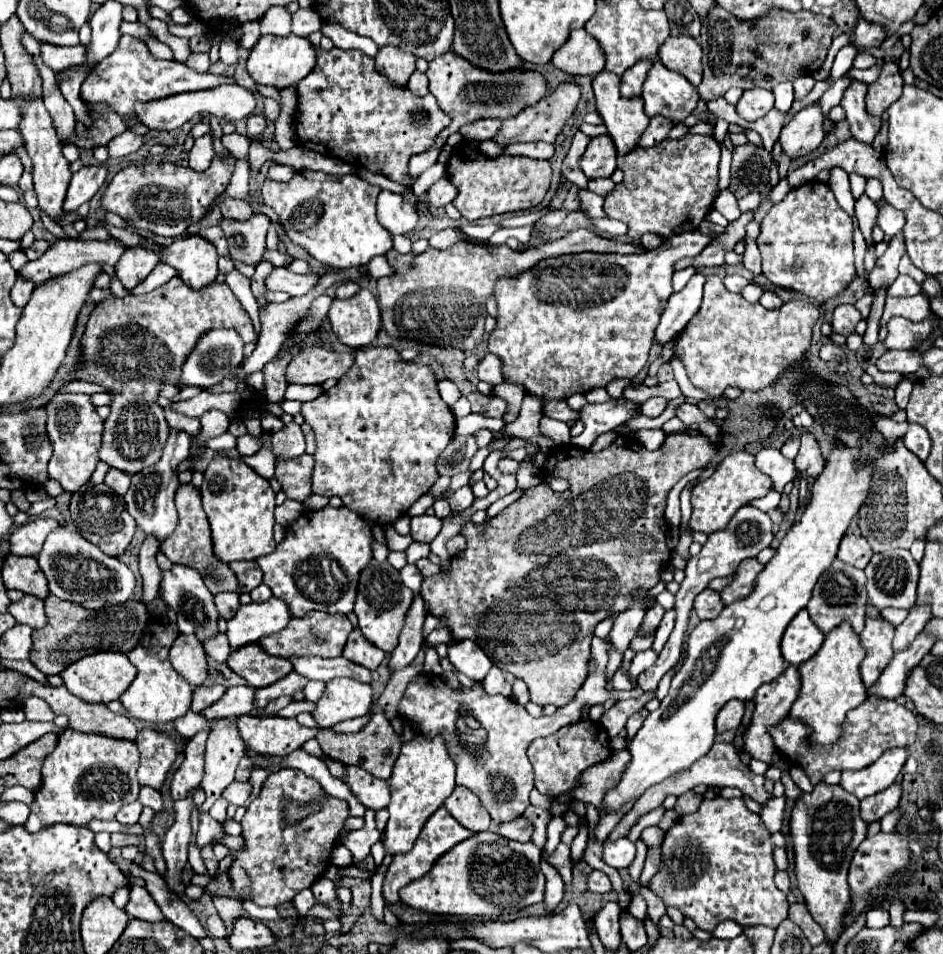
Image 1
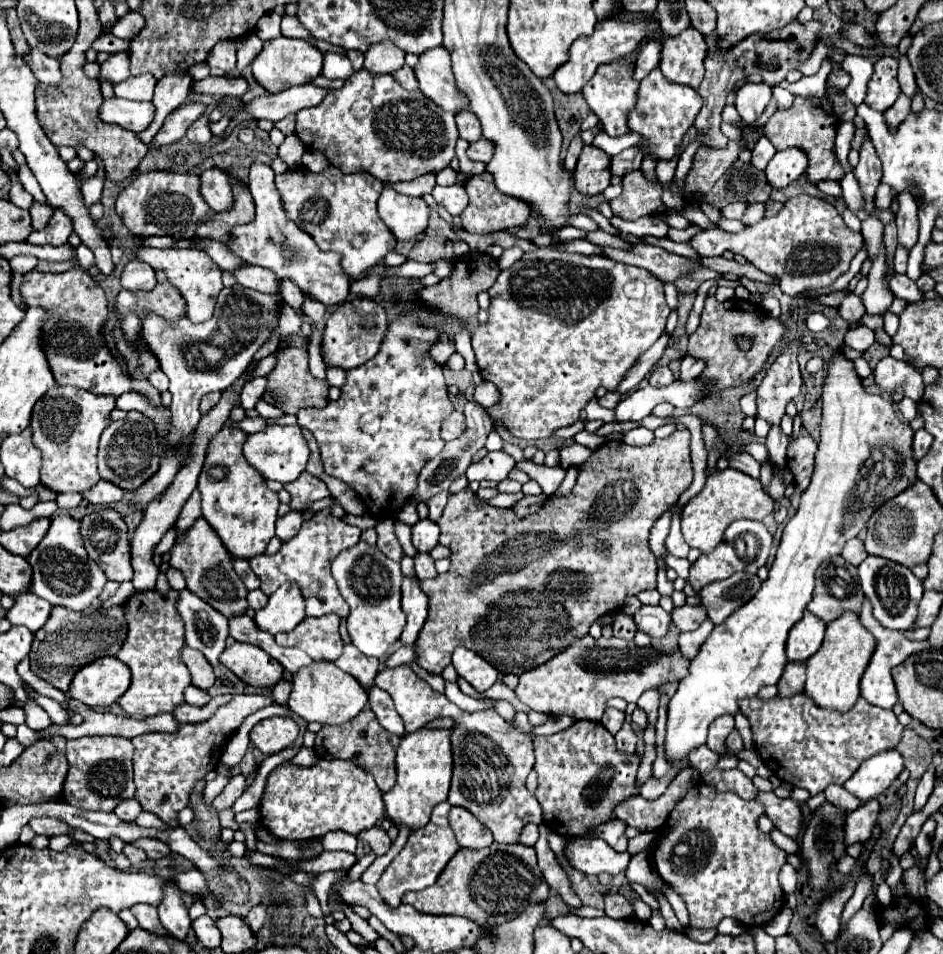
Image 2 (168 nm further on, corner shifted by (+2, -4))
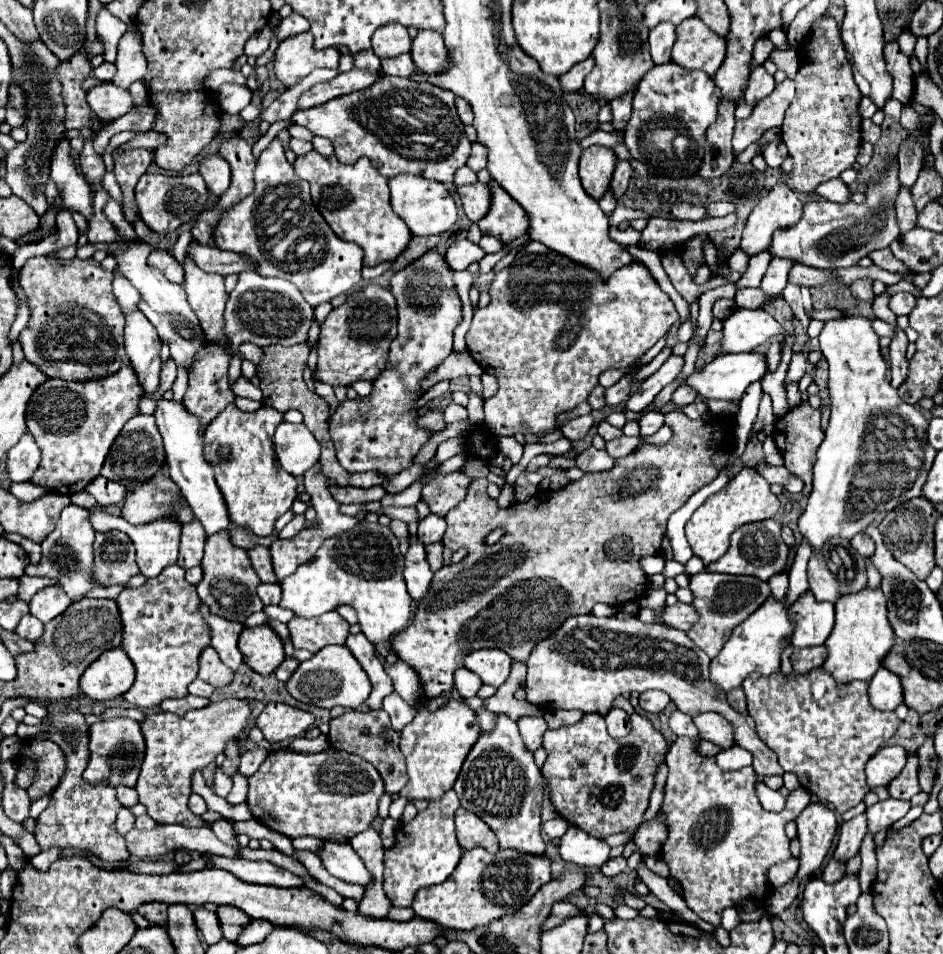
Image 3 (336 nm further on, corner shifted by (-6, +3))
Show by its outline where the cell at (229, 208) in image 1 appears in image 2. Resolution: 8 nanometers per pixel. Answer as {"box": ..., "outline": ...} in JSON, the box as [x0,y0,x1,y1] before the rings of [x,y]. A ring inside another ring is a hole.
{"box":[201,167,231,213],"outline":[[[213,167],[201,173],[201,195],[215,213],[231,209],[231,191],[231,183],[221,169]]]}

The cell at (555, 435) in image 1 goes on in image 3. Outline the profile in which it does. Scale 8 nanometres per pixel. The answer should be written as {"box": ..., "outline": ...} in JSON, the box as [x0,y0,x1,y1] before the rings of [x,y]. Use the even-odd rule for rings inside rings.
{"box":[597,420,623,442],"outline":[[[605,420],[597,426],[597,432],[599,432],[599,436],[601,436],[605,442],[609,442],[609,440],[613,440],[613,438],[619,438],[619,436],[623,434],[619,428],[611,426],[611,424],[609,424],[609,422],[605,422]]]}

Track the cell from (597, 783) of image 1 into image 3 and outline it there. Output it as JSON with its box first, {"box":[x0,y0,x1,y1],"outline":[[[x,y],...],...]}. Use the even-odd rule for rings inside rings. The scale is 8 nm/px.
{"box":[633,814,667,856],"outline":[[[657,814],[657,818],[653,818],[649,824],[641,824],[633,842],[637,844],[637,850],[643,856],[657,856],[659,848],[665,844],[667,838],[667,826],[663,824],[661,814]]]}

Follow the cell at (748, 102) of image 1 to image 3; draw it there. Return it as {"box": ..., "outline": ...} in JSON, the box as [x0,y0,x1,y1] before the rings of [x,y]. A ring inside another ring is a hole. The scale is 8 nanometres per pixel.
{"box":[745,66,775,104],"outline":[[[755,66],[751,70],[751,78],[749,78],[749,86],[745,90],[745,102],[747,104],[757,104],[759,100],[763,100],[765,96],[769,96],[775,88],[775,80],[771,74],[767,74],[767,70],[763,66]]]}

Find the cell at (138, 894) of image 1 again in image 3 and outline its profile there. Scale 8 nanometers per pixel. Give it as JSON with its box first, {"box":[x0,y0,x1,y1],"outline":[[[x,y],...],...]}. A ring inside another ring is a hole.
{"box":[137,902,167,926],"outline":[[[147,902],[147,904],[139,906],[137,912],[143,918],[147,918],[151,924],[159,924],[159,926],[167,924],[167,904],[163,904],[163,902]]]}

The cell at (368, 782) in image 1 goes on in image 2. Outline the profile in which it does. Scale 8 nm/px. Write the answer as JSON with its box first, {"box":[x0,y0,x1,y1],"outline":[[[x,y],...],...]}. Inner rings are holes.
{"box":[261,759,385,841],"outline":[[[321,759],[313,767],[293,767],[281,763],[267,779],[261,799],[261,825],[273,835],[297,841],[323,837],[333,829],[343,829],[357,835],[373,827],[385,813],[381,791],[373,777],[351,761]]]}

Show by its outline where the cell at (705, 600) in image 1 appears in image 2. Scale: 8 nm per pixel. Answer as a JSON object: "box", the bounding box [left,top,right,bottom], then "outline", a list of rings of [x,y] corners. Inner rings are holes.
{"box":[671,605,707,631],"outline":[[[683,605],[679,609],[673,609],[671,617],[679,631],[693,631],[707,619],[707,611],[701,605]]]}

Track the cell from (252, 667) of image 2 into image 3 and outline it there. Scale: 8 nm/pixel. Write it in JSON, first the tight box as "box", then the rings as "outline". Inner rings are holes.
{"box":[239,624,285,676],"outline":[[[267,624],[243,628],[239,650],[243,652],[245,664],[261,676],[273,674],[275,668],[285,660],[283,642],[275,636],[273,628],[267,628]]]}

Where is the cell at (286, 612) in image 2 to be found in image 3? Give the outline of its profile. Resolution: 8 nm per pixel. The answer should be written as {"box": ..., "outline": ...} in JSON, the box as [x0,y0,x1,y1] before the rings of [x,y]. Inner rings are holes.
{"box":[281,522,411,644],"outline":[[[359,522],[351,532],[343,532],[343,536],[331,536],[327,538],[315,558],[295,570],[295,574],[287,576],[287,580],[281,582],[283,608],[293,610],[297,616],[313,618],[321,616],[325,612],[337,610],[339,606],[347,604],[357,612],[359,626],[369,642],[379,644],[391,640],[395,634],[399,634],[403,628],[407,628],[411,620],[411,596],[407,592],[405,580],[403,580],[403,554],[399,550],[399,540],[391,532],[389,526],[381,526],[379,522]]]}

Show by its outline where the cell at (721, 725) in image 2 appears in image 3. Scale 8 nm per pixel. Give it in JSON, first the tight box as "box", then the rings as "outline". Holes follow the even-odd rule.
{"box":[693,712,735,748],"outline":[[[715,712],[697,714],[693,718],[693,724],[697,726],[701,740],[709,740],[709,742],[713,742],[713,744],[717,744],[721,748],[731,748],[735,744],[731,724],[723,716],[719,716]]]}

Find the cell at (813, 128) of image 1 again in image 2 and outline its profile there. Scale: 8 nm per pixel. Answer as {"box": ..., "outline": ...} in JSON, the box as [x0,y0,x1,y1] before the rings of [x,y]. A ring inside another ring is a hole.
{"box":[765,147,807,189],"outline":[[[791,147],[787,151],[777,151],[775,157],[769,161],[765,173],[773,187],[783,189],[793,179],[797,179],[807,169],[807,155],[799,151],[799,147]]]}

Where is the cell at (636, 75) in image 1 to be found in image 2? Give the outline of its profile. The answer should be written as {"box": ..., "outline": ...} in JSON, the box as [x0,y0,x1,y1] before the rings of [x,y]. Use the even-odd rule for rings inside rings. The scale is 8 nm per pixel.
{"box":[633,43,661,81],"outline":[[[647,43],[641,51],[639,57],[635,61],[635,71],[633,71],[633,79],[641,81],[643,77],[649,75],[649,71],[653,71],[659,65],[659,53],[661,53],[661,43]]]}

